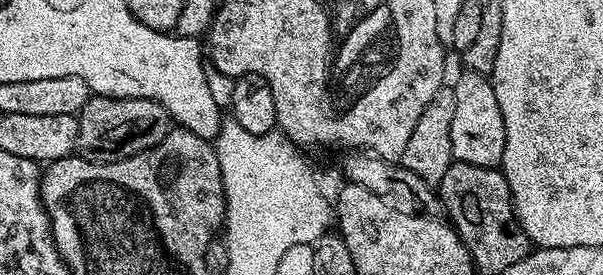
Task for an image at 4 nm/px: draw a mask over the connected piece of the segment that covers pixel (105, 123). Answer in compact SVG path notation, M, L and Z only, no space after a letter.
M90 96L76 115L79 136L76 153L88 162L115 162L159 144L169 135L171 119L161 103L146 98Z

